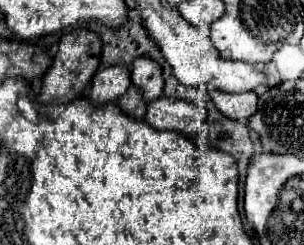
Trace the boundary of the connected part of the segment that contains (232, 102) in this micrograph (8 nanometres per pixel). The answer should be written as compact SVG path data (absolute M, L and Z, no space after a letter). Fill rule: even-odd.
M214 90L210 92L212 102L216 104L216 108L226 114L228 118L234 120L242 120L242 118L250 118L256 110L256 102L258 102L258 94L256 92L242 92L242 94L230 94L230 92L220 92Z

